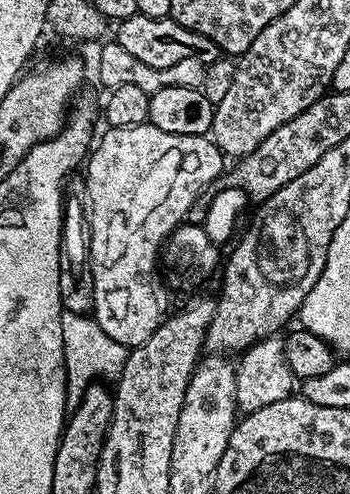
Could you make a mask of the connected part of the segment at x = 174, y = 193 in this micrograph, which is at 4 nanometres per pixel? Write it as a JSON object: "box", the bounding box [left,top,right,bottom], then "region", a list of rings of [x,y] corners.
{"box":[84,121,224,349],"region":[[[149,121],[140,125],[103,130],[102,140],[93,144],[84,163],[86,175],[86,221],[90,241],[90,276],[94,282],[92,317],[127,349],[144,345],[162,324],[166,311],[166,291],[158,284],[160,252],[177,227],[182,226],[193,202],[210,182],[224,171],[224,156],[213,139],[205,135],[164,133]]]}

